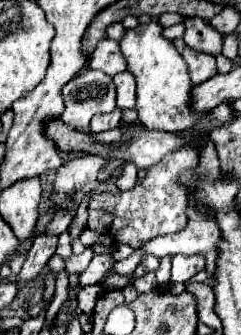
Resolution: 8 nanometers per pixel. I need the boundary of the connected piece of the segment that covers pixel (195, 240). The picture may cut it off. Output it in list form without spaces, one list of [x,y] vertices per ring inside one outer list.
[[[191,207],[187,209],[187,215],[189,215],[189,223],[187,223],[187,227],[185,227],[183,231],[179,231],[179,233],[175,233],[175,235],[163,235],[163,237],[155,237],[155,239],[147,241],[147,245],[143,245],[141,249],[137,249],[133,255],[129,255],[129,257],[123,259],[123,261],[117,261],[117,263],[113,265],[113,269],[115,269],[117,273],[121,273],[121,275],[129,275],[129,273],[133,273],[133,271],[139,267],[143,255],[163,257],[163,255],[177,255],[177,253],[181,253],[181,255],[203,253],[203,255],[207,257],[207,273],[209,273],[209,277],[213,277],[215,259],[217,259],[217,255],[215,255],[215,243],[221,239],[221,231],[219,231],[219,227],[217,227],[217,221],[215,221],[207,211],[197,211],[197,213],[195,213],[195,209],[191,209]]]

